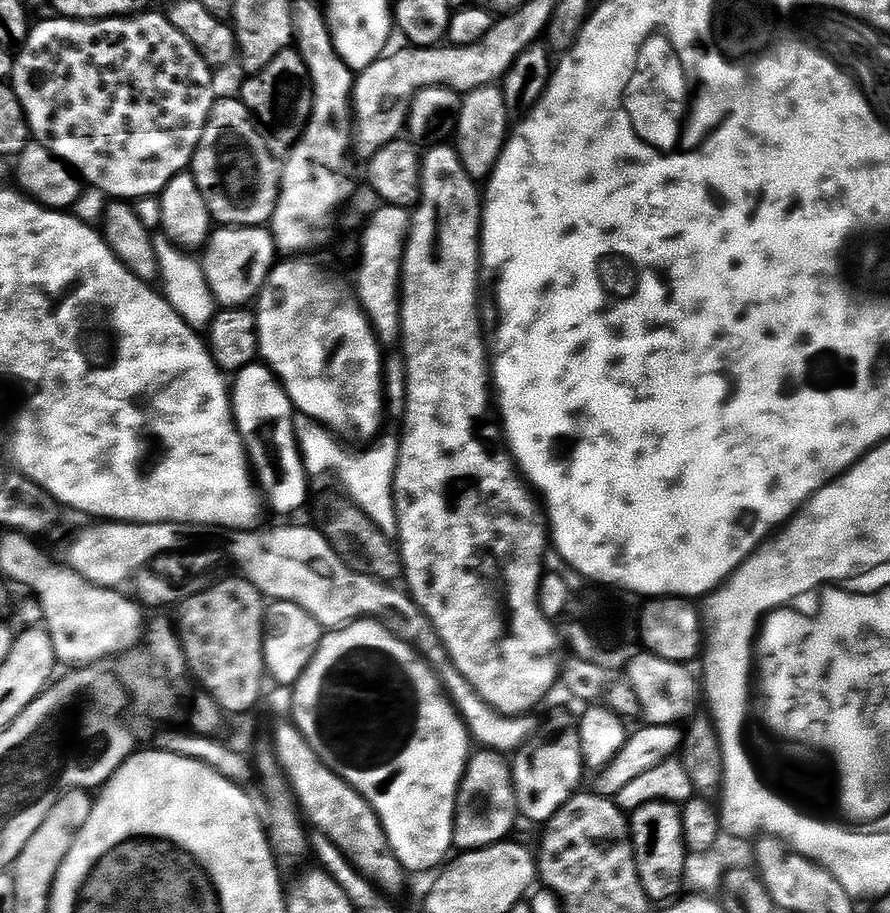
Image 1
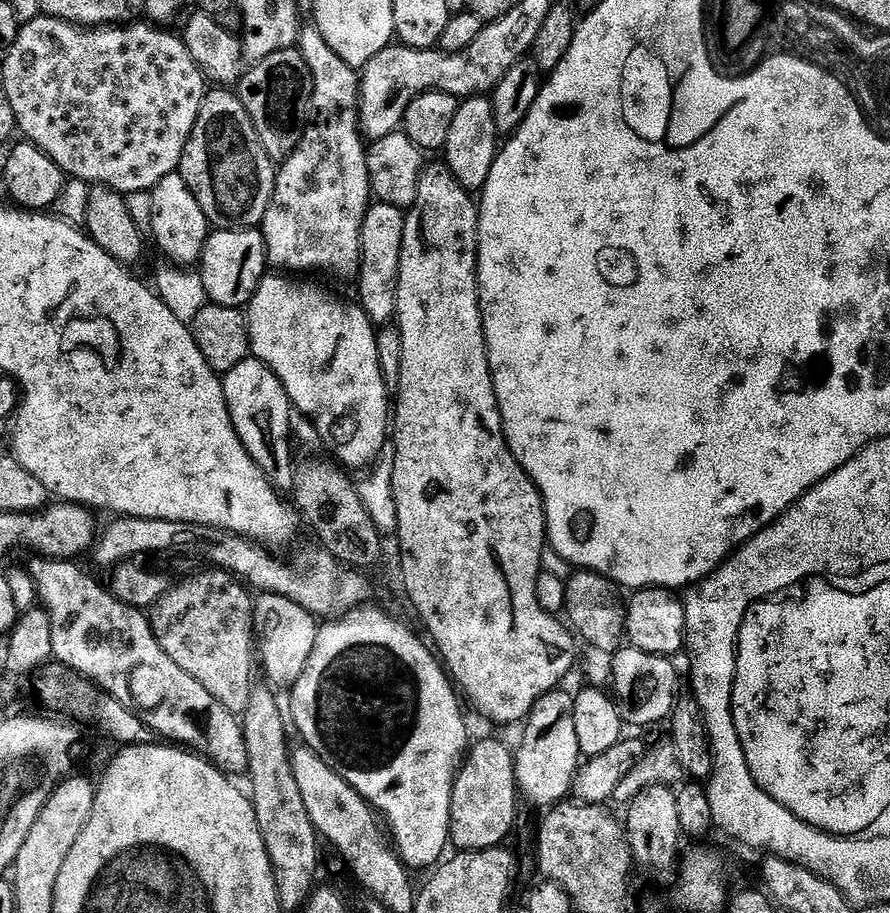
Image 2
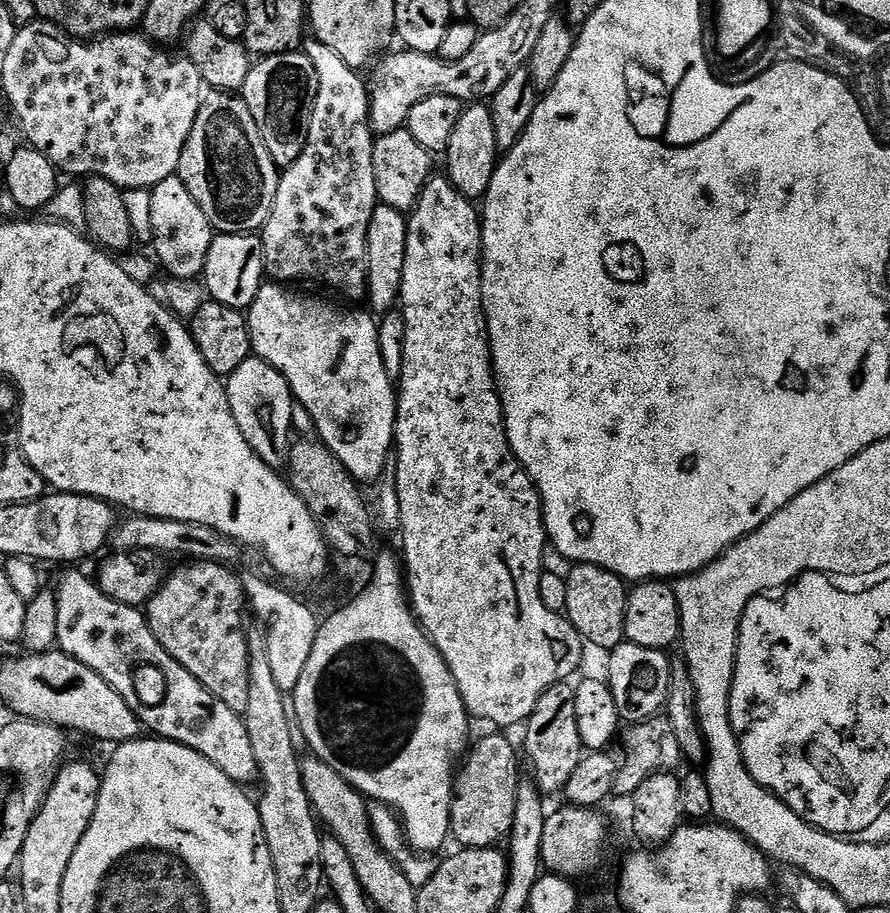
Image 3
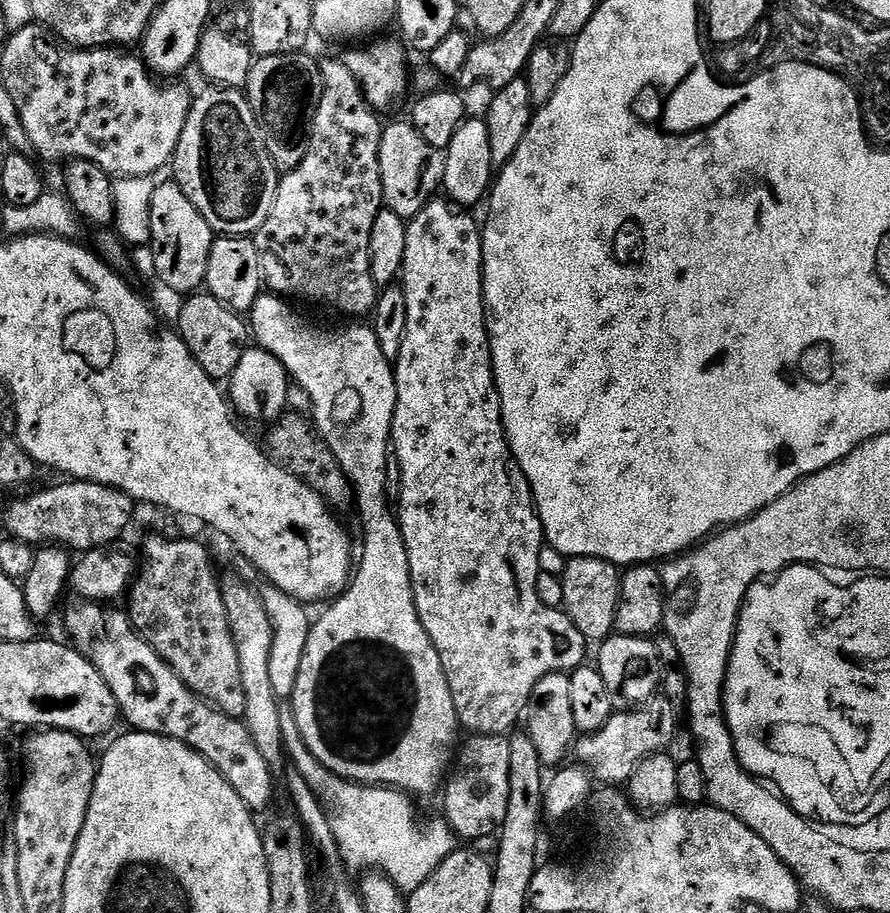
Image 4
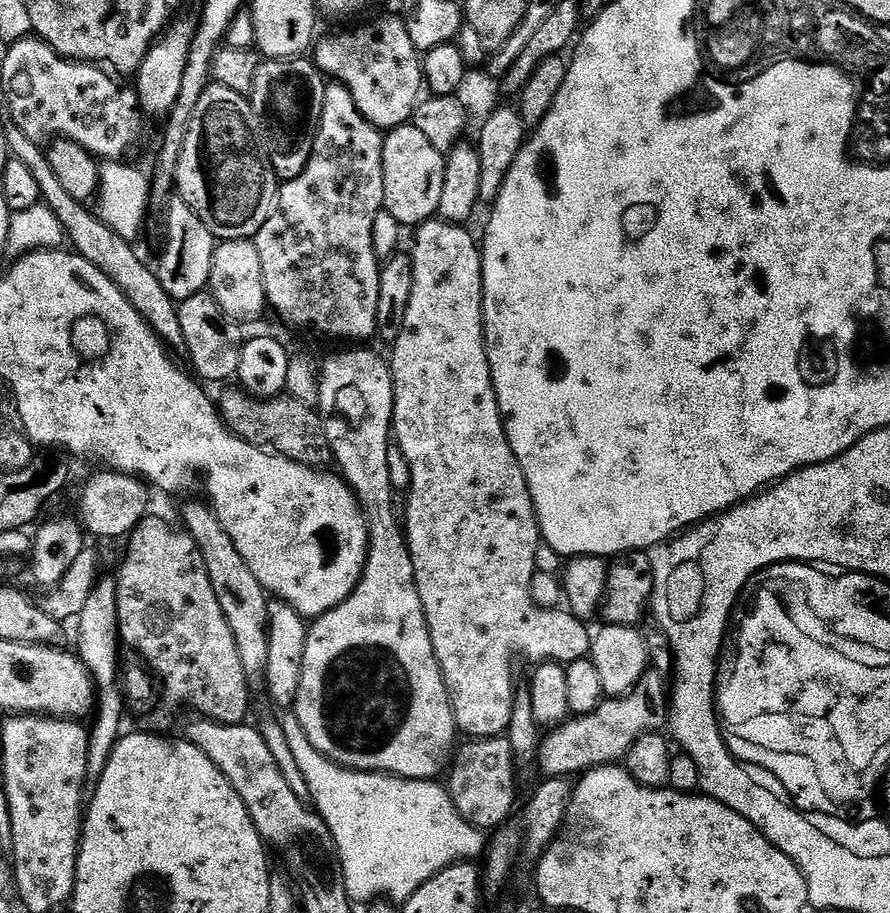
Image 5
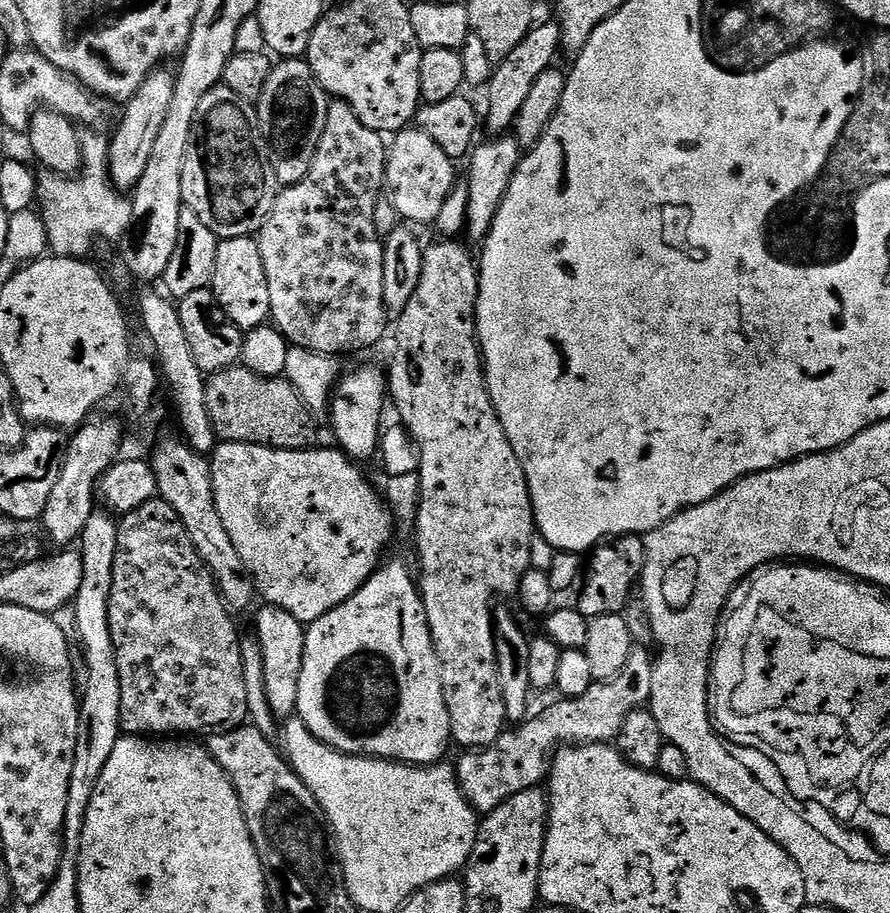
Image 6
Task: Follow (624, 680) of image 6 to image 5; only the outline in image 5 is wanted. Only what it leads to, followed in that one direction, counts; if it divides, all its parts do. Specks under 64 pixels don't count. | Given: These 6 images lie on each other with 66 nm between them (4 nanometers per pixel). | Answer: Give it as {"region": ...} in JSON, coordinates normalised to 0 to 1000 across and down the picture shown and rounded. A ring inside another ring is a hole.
{"region":[[[728,734],[718,745],[718,749],[704,761],[691,765],[680,765],[674,768],[663,782],[657,784],[643,784],[628,794],[619,804],[608,809],[604,818],[604,838],[611,844],[610,849],[616,852],[638,852],[642,846],[655,848],[663,841],[671,841],[678,837],[697,837],[706,827],[706,823],[717,813],[719,806],[728,802],[736,802],[743,795],[742,783],[748,780],[748,749],[742,737]],[[554,808],[521,814],[516,816],[507,834],[503,854],[501,853],[502,865],[515,892],[519,892],[524,900],[540,909],[561,908],[570,899],[566,897],[570,896],[571,888],[580,881],[582,834],[571,818],[570,809]]]}

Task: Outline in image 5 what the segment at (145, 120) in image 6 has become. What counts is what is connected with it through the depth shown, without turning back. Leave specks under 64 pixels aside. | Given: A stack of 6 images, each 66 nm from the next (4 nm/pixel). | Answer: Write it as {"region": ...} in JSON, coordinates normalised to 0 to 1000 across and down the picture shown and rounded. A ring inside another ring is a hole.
{"region":[[[219,12],[210,13],[199,16],[193,25],[171,45],[160,72],[153,79],[151,95],[157,107],[157,122],[163,128],[188,128],[202,113],[204,85],[209,85],[209,68],[213,64],[213,50],[220,39],[220,31],[225,27],[224,16]]]}

